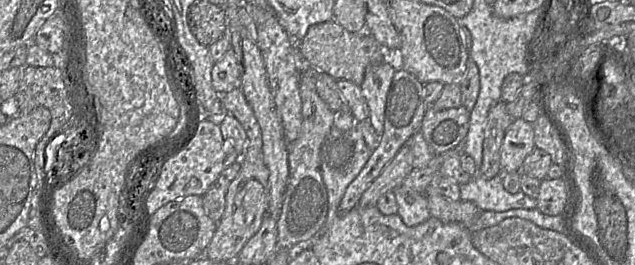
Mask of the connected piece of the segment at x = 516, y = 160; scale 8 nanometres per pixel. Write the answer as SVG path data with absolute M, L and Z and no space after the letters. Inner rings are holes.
M519 118L507 128L500 148L502 173L520 172L525 158L535 149L531 123Z

